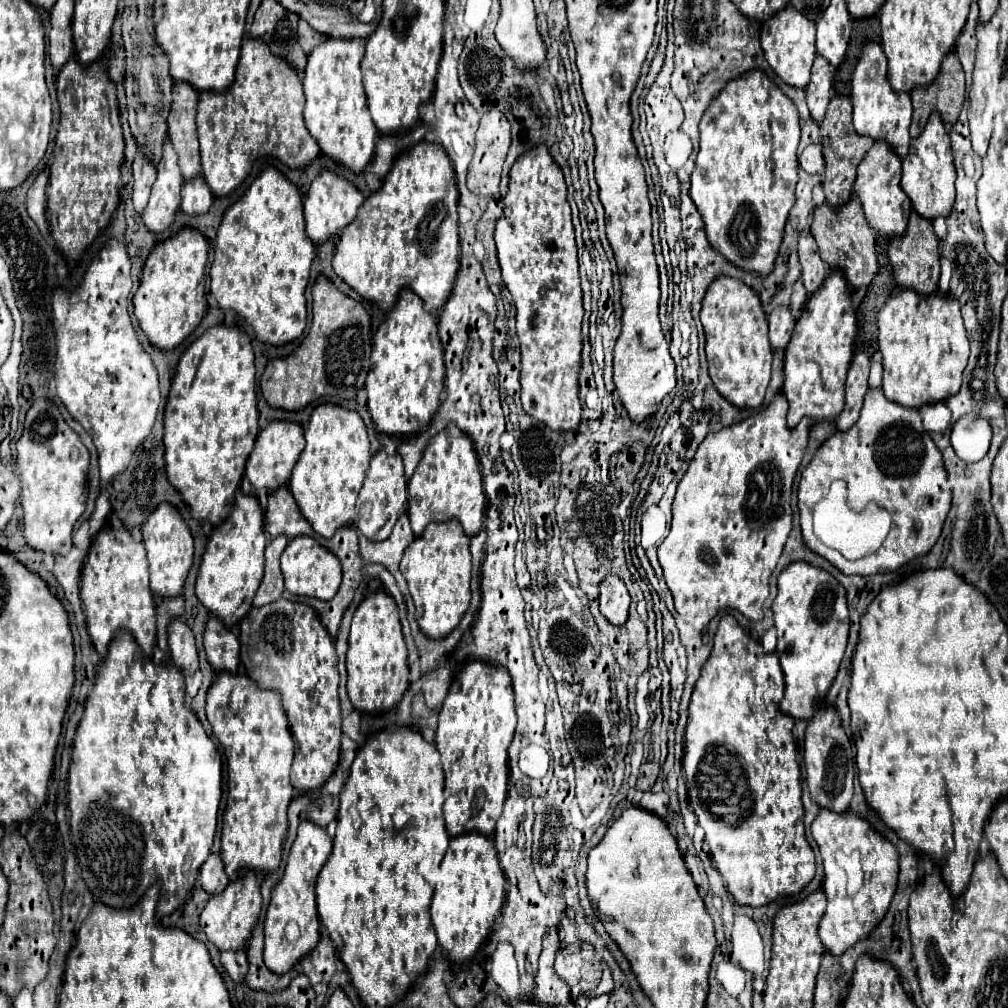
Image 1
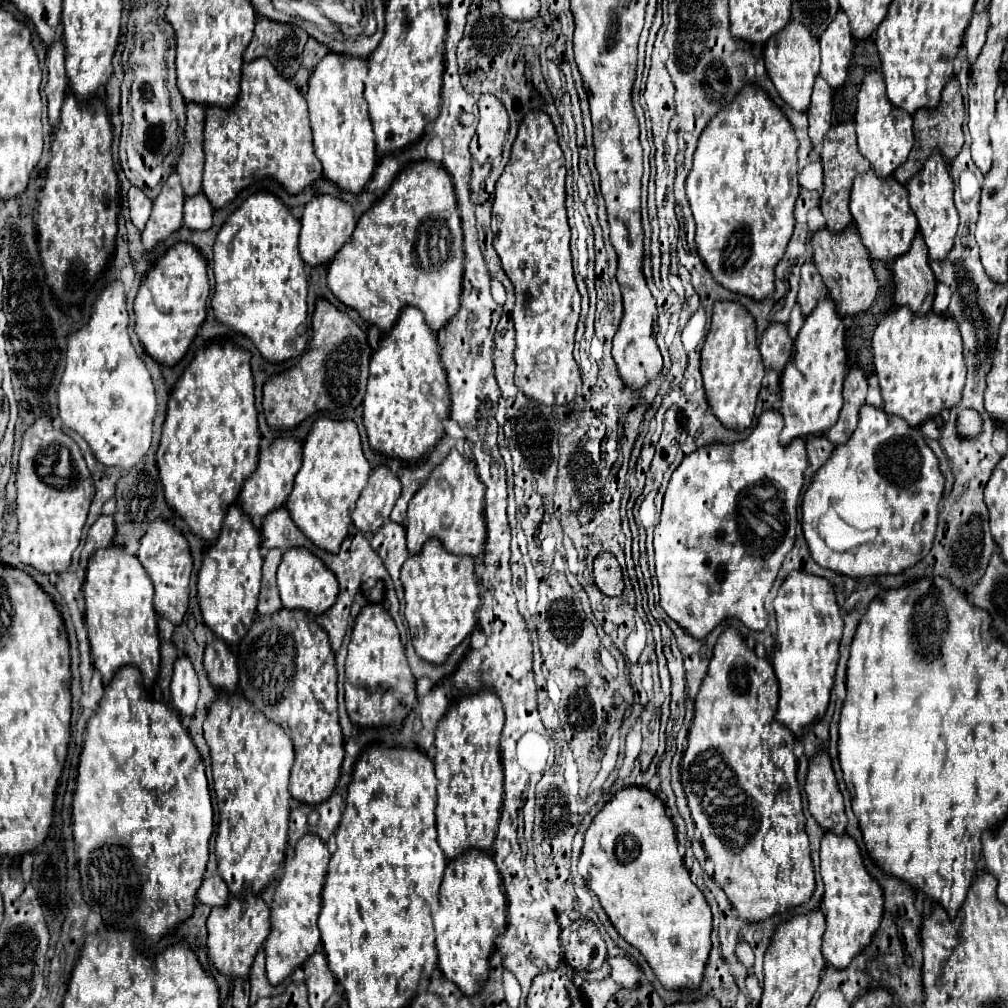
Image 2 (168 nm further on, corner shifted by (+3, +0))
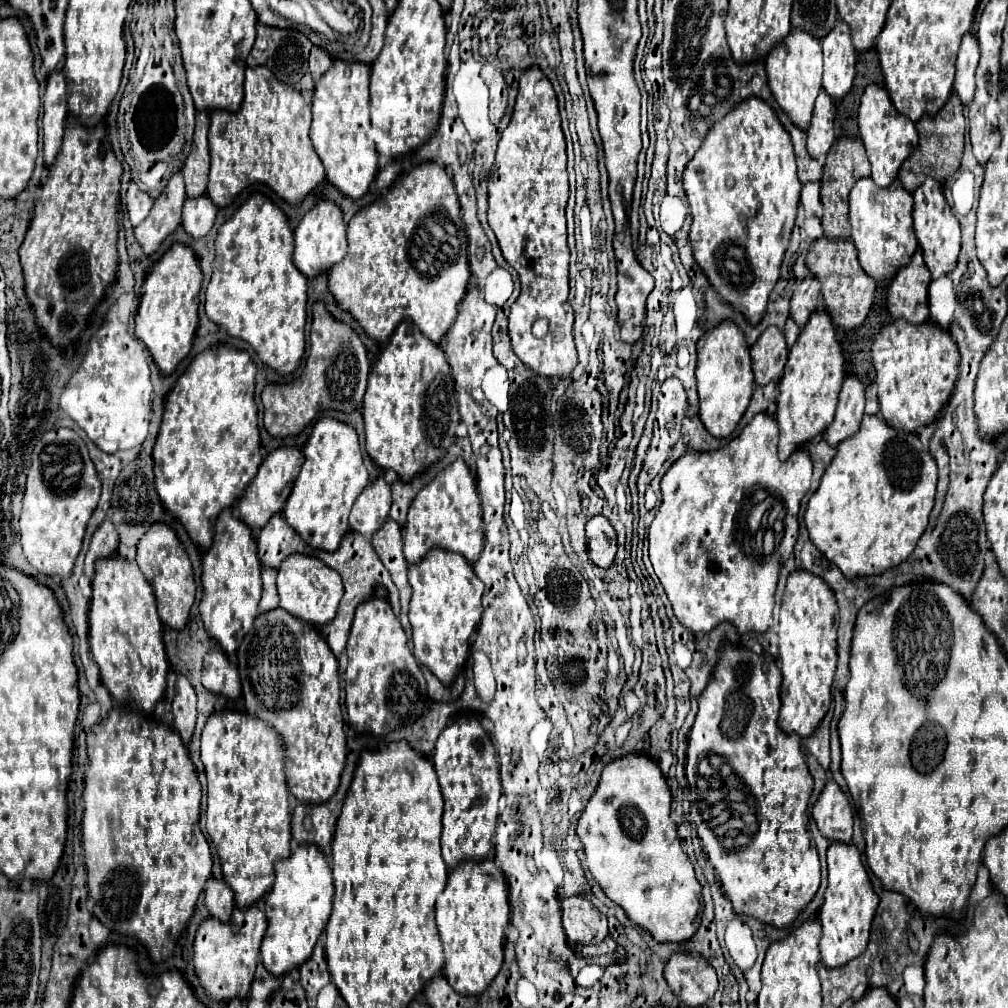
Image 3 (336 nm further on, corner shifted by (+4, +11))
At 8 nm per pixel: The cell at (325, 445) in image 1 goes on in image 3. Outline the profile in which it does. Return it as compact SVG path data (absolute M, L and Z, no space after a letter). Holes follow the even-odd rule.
M323 416L315 422L311 436L303 448L303 456L305 462L285 502L283 516L307 544L335 552L339 540L349 530L349 510L359 492L369 484L369 474L363 464L357 432L351 424Z

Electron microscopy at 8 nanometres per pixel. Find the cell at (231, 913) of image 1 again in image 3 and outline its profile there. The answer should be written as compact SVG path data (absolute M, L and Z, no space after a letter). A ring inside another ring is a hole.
M255 904L247 906L245 910L235 906L231 922L217 922L217 918L209 916L199 924L193 944L195 950L193 962L201 978L201 984L211 998L215 1000L231 1000L235 996L247 998L259 962L259 948L265 930L267 918L263 910L259 910Z

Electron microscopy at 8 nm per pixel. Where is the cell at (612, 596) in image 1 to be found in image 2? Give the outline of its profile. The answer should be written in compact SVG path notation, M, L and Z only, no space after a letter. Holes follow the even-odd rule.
M600 551L594 559L594 579L598 589L604 595L610 597L620 597L624 591L624 581L622 581L622 569L616 561L616 557L608 551Z

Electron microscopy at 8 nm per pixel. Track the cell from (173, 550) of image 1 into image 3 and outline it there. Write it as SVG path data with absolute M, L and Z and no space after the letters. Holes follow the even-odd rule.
M163 522L153 524L145 532L145 538L141 538L141 542L137 544L137 564L155 592L161 622L175 630L183 630L191 604L195 600L195 582L193 582L193 568L189 556L181 540L177 538L177 532Z

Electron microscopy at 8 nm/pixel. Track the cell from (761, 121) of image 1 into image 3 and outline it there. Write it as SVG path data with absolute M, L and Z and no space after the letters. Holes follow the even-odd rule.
M749 98L749 102L735 106L729 114L725 114L725 118L721 118L721 122L715 122L713 130L705 136L705 142L685 168L683 186L693 216L689 244L693 246L695 260L721 298L745 314L751 324L757 324L765 314L769 292L779 280L779 266L795 224L801 192L793 144L777 112L759 98Z

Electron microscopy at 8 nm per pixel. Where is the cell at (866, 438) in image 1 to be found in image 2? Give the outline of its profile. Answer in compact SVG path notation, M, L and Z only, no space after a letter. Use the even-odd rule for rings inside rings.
M864 405L860 409L858 429L850 441L834 449L832 457L820 467L804 493L802 531L812 559L822 567L852 579L898 575L904 569L914 567L932 549L942 491L944 475L922 433L908 427L906 421L898 417L890 419L882 409ZM836 503L840 503L839 506ZM843 508L844 513L840 512ZM824 513L838 513L858 531L876 529L878 535L870 543L862 543L848 551L830 551L818 535L818 521Z

